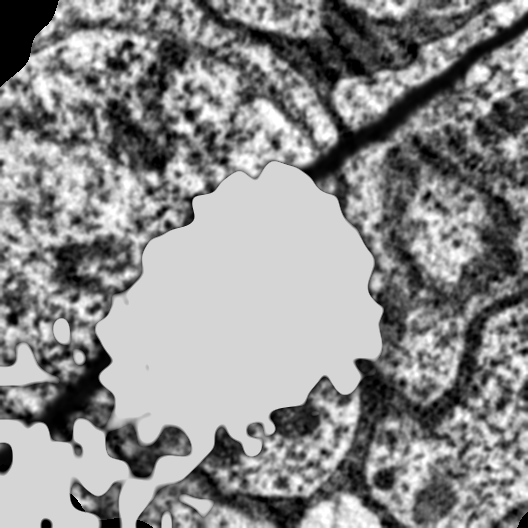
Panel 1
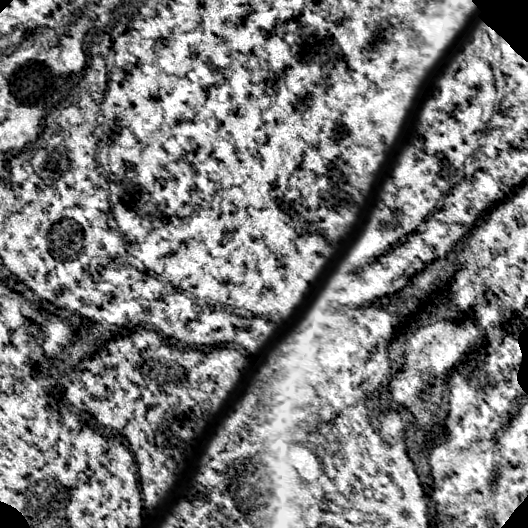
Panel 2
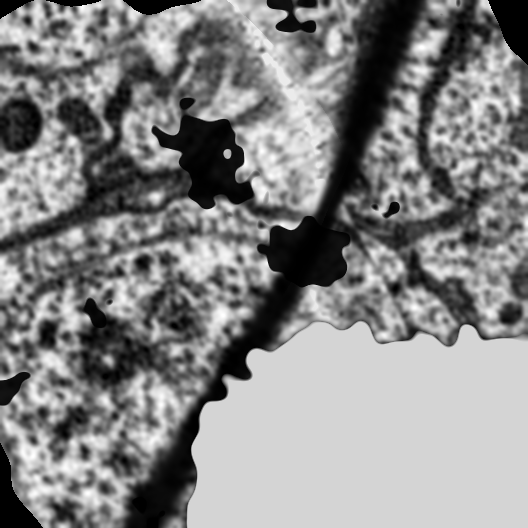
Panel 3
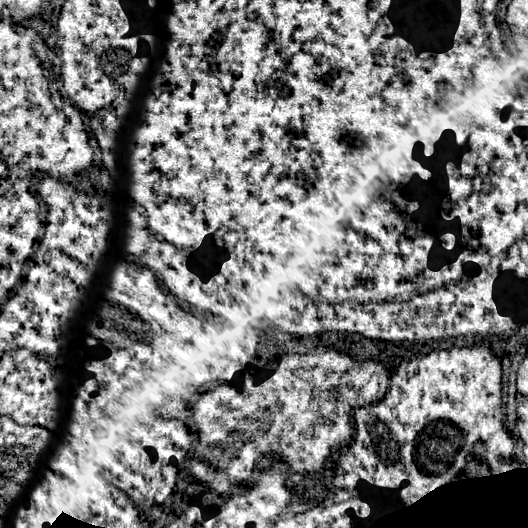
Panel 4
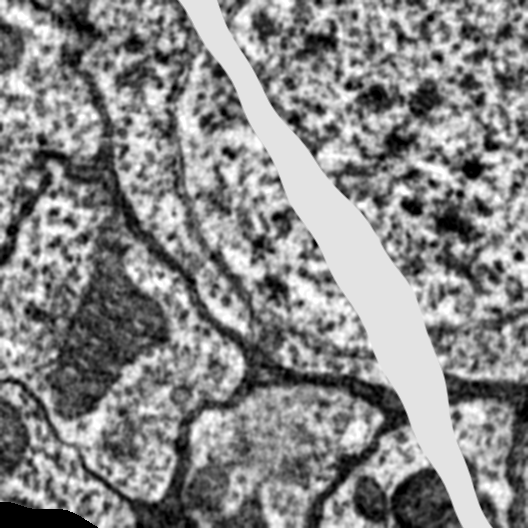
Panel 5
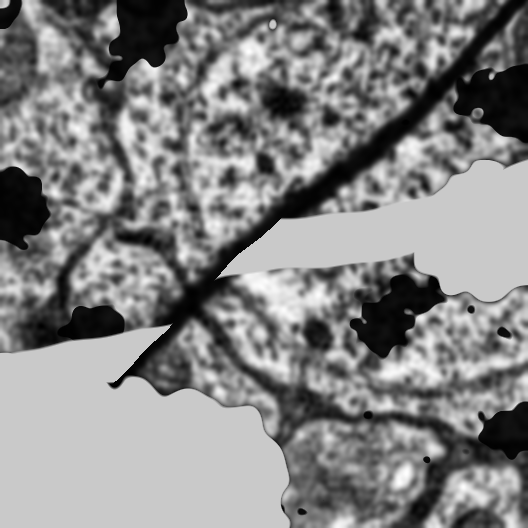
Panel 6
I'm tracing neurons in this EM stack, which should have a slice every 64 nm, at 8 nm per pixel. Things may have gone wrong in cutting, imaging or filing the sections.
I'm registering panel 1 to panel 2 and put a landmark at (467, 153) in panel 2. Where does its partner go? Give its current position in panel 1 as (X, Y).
(156, 39)

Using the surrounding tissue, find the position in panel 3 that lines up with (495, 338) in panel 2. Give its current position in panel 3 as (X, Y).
(111, 119)

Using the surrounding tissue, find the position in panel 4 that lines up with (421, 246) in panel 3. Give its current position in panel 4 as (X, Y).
(69, 149)

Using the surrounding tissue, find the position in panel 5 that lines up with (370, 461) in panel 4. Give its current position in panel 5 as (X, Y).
(345, 507)

